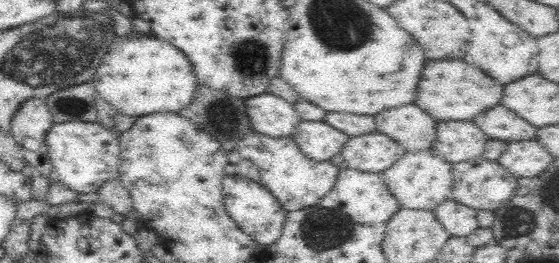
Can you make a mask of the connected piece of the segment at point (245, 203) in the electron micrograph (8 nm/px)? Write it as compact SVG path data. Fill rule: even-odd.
M239 175L226 176L223 179L223 202L228 216L257 245L272 245L280 237L287 211L260 181L255 182Z

